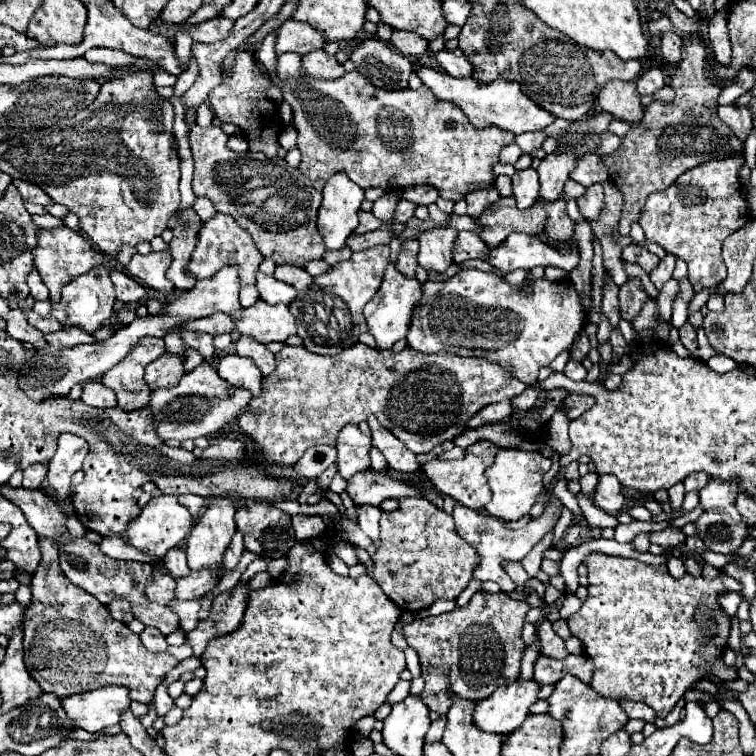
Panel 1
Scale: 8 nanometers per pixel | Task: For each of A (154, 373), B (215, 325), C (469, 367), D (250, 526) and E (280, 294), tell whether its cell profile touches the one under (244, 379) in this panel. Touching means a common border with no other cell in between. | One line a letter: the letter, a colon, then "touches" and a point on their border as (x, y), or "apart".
A: apart
B: apart
C: touches (263, 388)
D: apart
E: apart

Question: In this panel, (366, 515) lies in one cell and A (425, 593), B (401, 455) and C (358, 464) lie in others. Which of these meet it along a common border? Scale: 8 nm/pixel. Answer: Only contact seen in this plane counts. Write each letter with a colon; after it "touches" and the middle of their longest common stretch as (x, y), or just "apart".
A: touches (379, 525)
B: apart
C: apart

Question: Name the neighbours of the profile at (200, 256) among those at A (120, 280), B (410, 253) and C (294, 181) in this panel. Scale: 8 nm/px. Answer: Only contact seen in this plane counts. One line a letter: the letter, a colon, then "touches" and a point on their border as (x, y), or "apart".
A: apart
B: apart
C: touches (244, 230)

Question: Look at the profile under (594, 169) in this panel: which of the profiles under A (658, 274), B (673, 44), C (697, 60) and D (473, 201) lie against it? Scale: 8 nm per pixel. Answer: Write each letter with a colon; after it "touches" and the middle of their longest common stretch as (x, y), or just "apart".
A: apart
B: apart
C: touches (604, 166)
D: apart

